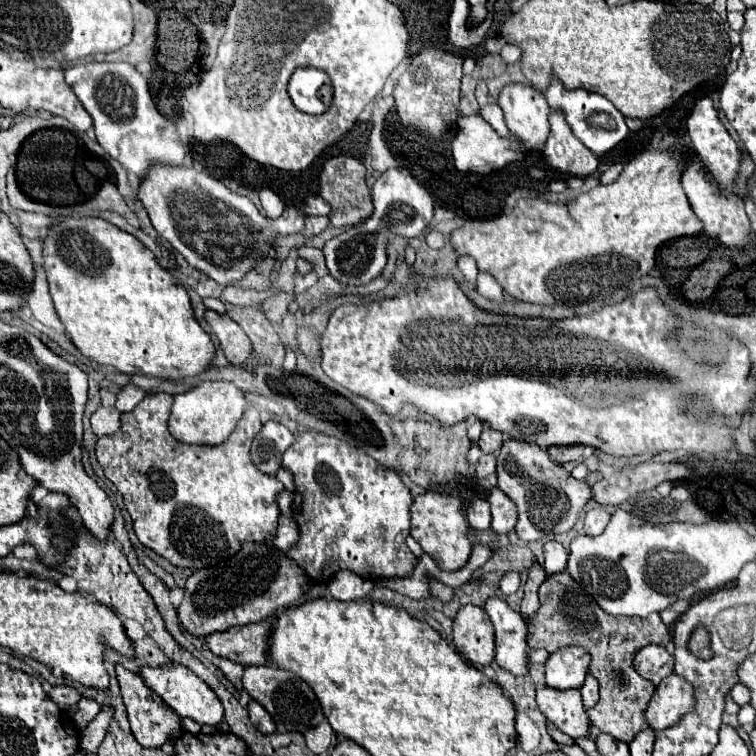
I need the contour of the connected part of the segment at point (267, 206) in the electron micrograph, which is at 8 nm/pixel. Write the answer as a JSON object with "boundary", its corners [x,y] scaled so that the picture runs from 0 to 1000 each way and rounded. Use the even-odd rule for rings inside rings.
{"boundary":[[[345,250],[345,255],[343,255],[343,263],[345,263],[345,271],[348,271],[348,276],[351,276],[351,282],[353,282],[353,287],[358,290],[364,290],[364,287],[369,287],[372,282],[374,282],[374,276],[377,276],[377,269],[372,266],[372,261],[366,258],[366,255],[361,255],[358,250]]]}

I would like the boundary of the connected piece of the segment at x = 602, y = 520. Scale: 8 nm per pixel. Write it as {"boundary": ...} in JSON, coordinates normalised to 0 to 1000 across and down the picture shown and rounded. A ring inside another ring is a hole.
{"boundary":[[[784,671],[774,681],[774,705],[776,708],[792,708],[806,692],[806,679],[798,671]]]}

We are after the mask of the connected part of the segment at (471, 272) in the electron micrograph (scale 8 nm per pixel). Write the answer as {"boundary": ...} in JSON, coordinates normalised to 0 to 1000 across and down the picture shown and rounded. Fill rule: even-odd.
{"boundary":[[[610,337],[607,340],[607,356],[612,358],[612,364],[615,364],[615,372],[620,372],[620,374],[628,374],[628,369],[631,369],[631,348],[628,348],[628,343],[626,340],[620,340],[620,337]]]}

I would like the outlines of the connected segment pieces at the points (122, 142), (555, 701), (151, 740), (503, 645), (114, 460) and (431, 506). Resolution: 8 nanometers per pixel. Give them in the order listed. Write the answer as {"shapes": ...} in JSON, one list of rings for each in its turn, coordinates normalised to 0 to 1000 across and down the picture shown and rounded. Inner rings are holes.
{"shapes":[[[[104,83],[86,91],[86,107],[123,157],[128,189],[168,226],[189,234],[202,216],[242,218],[242,189],[231,163],[218,157],[197,123],[197,107],[171,83]]],[[[710,911],[710,933],[739,967],[755,972],[758,978],[782,975],[782,951],[769,930],[766,911]]],[[[155,880],[155,898],[160,906],[160,919],[168,935],[168,946],[173,954],[173,967],[176,975],[181,978],[184,985],[189,988],[200,988],[200,991],[213,991],[221,980],[231,983],[237,978],[237,972],[242,972],[242,962],[239,962],[239,948],[231,946],[231,940],[226,940],[226,935],[221,935],[216,930],[216,925],[210,925],[210,919],[205,919],[184,893],[168,888],[163,880]]],[[[647,790],[639,800],[655,829],[655,874],[679,893],[697,893],[697,829],[692,816],[668,792]]],[[[221,520],[194,522],[187,536],[160,549],[157,570],[134,578],[126,591],[126,602],[131,615],[136,618],[139,631],[163,655],[163,665],[176,687],[181,713],[234,750],[269,753],[295,739],[303,739],[316,729],[319,718],[324,716],[345,718],[356,710],[364,710],[372,679],[366,671],[366,655],[377,644],[366,631],[345,626],[332,610],[332,586],[337,575],[345,570],[343,544],[337,541],[337,536],[327,536],[327,544],[316,557],[316,565],[306,573],[306,578],[298,586],[287,591],[242,589],[231,583],[221,567],[226,536],[229,525]]],[[[557,652],[549,657],[544,671],[544,710],[557,721],[557,726],[573,737],[581,753],[604,755],[610,753],[623,731],[623,716],[615,702],[615,687],[610,663],[604,657],[583,655],[583,652]]]]}

